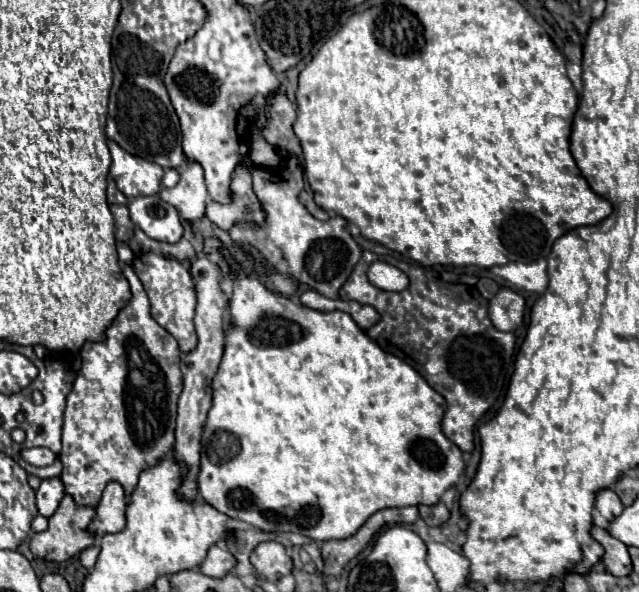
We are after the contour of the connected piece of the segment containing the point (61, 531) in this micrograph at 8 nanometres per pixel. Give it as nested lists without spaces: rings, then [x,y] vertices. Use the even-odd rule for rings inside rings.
[[[66,494],[66,496],[62,498],[56,514],[48,520],[48,522],[50,522],[48,530],[46,530],[46,532],[38,532],[38,534],[32,536],[30,550],[32,550],[36,556],[40,556],[40,558],[44,558],[44,560],[50,560],[50,562],[70,560],[72,556],[80,554],[84,548],[94,546],[94,540],[96,540],[96,538],[88,532],[88,526],[90,526],[90,522],[94,520],[94,516],[96,516],[96,510],[94,510],[94,508],[90,508],[90,506],[78,506],[78,504],[74,502],[74,498]]]

